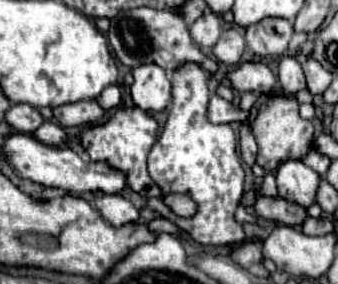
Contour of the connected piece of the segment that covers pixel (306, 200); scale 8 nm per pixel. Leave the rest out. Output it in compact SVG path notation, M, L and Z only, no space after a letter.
M286 160L276 170L276 184L280 198L308 208L316 202L320 174L302 160Z

